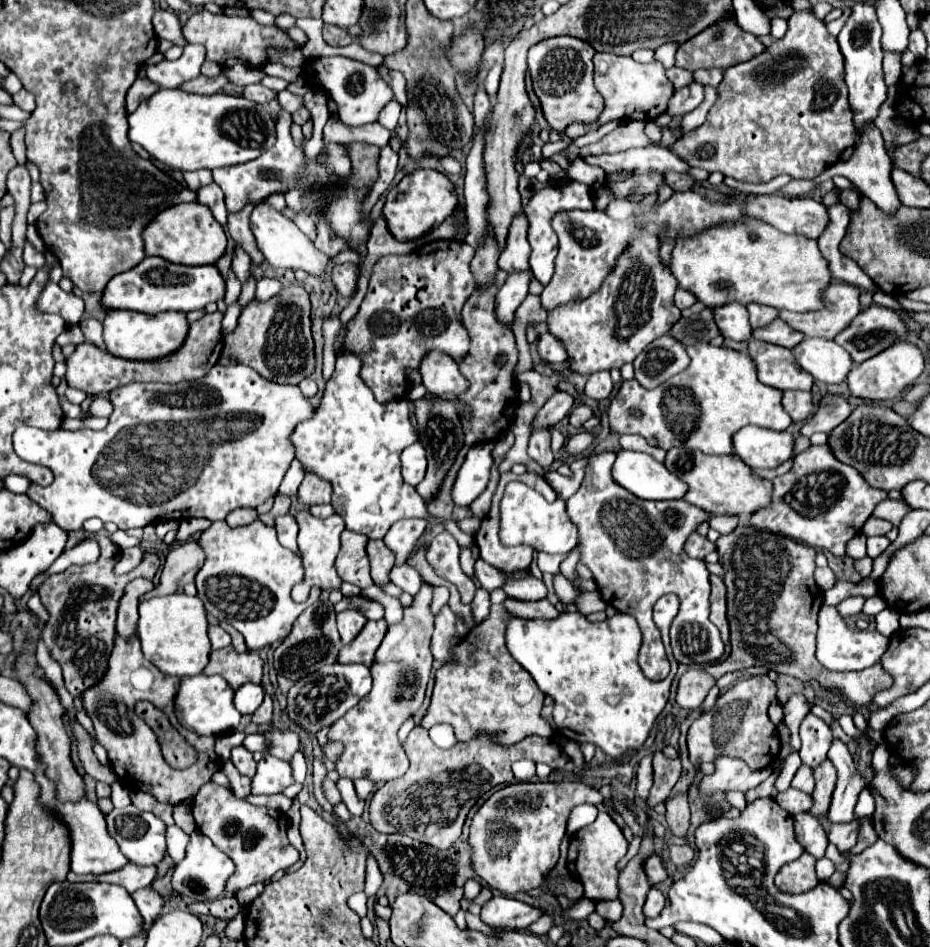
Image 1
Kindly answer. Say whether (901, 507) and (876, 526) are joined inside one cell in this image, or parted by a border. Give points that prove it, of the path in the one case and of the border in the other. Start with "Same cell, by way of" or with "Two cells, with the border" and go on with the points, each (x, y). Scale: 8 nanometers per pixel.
Two cells, with the border (872, 515), (874, 515), (875, 517), (886, 519), (888, 522), (891, 522), (893, 524), (893, 527)

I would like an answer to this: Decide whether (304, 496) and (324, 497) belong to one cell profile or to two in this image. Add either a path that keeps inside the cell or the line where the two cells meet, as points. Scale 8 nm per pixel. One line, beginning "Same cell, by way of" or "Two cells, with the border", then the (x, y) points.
Same cell, by way of (314, 497)

